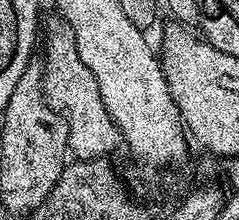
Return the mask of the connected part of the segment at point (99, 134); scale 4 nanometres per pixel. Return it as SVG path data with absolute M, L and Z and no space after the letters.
M59 17L46 19L42 23L44 99L53 113L64 120L64 126L68 128L69 152L80 161L111 156L111 151L116 146L121 146L122 140L120 130L102 101L98 81L94 73L86 69L86 61L78 57L78 45L74 41L74 33L68 22Z

